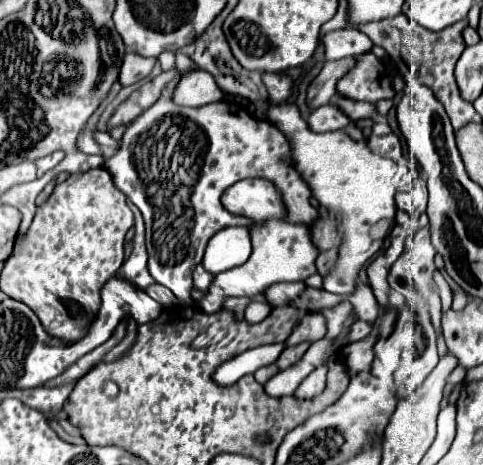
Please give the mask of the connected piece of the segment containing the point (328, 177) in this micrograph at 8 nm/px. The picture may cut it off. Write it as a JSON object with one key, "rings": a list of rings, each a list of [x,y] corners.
{"rings":[[[294,103],[269,107],[268,120],[285,133],[287,139],[291,139],[291,153],[295,167],[299,167],[299,175],[303,175],[303,181],[311,187],[311,193],[319,205],[325,207],[337,221],[337,231],[341,235],[337,245],[339,259],[335,267],[323,277],[323,289],[349,297],[355,291],[359,271],[371,257],[377,255],[383,239],[395,225],[397,189],[393,185],[393,175],[397,165],[391,159],[369,151],[367,141],[353,141],[345,131],[313,133],[307,127],[305,137],[305,121]]]}

